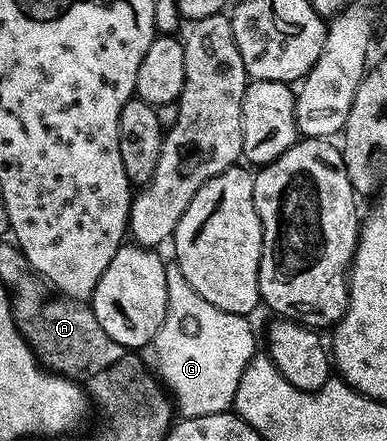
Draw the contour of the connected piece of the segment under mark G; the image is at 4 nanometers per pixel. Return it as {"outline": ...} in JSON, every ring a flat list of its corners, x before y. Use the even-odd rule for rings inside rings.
{"outline":[[175,261,166,262,165,272,167,313,151,344,151,351,157,354,156,374,167,388,181,419,229,411,235,401,235,389,239,389,239,377,243,377,243,369,258,350,250,320,243,315,223,313,223,309,215,309,211,301,203,301,203,297,187,285,187,277,183,277,183,269,179,269]]}

